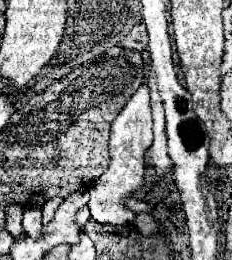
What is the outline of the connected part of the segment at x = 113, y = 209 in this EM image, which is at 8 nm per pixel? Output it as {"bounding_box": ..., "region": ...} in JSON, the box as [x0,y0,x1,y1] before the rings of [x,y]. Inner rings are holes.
{"bounding_box":[90,84,152,226],"region":[[[142,84],[128,104],[122,108],[122,112],[116,116],[112,122],[112,134],[110,134],[110,166],[108,170],[92,182],[90,186],[90,214],[98,224],[114,224],[114,226],[124,226],[124,224],[134,224],[136,214],[126,208],[124,200],[132,196],[134,192],[144,188],[144,174],[146,174],[146,164],[144,164],[144,152],[152,144],[152,116],[150,116],[150,88],[148,84]]]}

